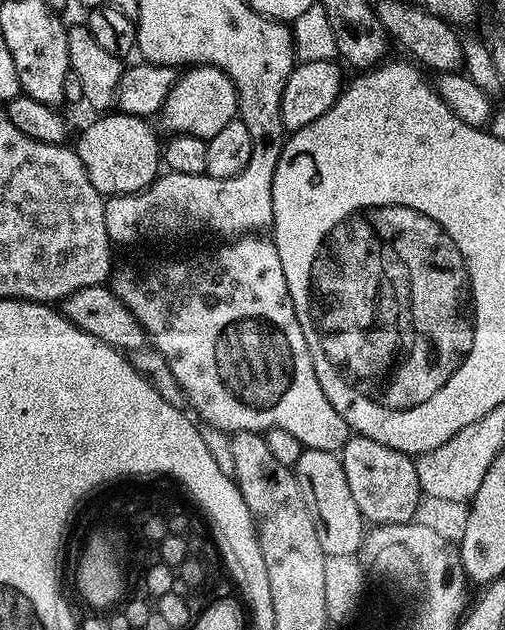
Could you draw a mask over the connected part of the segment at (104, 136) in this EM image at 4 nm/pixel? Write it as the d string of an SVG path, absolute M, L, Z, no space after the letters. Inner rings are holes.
M117 111L116 116L113 114L100 114L95 117L93 124L88 124L80 132L80 137L74 143L74 150L78 154L78 158L82 162L82 166L86 166L86 174L90 174L90 182L94 182L94 190L98 190L101 196L107 198L110 196L129 196L131 192L142 192L153 187L152 184L156 180L156 175L162 172L162 140L156 137L156 132L151 128L149 121L143 116L127 116L125 112Z

